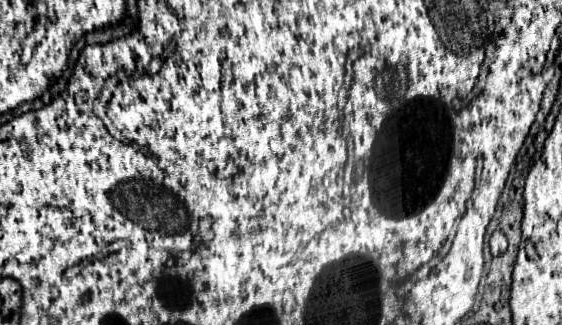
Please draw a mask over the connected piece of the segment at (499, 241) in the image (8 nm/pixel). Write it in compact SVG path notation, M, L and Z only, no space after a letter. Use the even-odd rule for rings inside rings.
M495 230L491 234L491 240L489 240L489 246L491 246L491 254L493 256L499 256L507 250L507 236L501 232L501 230Z

